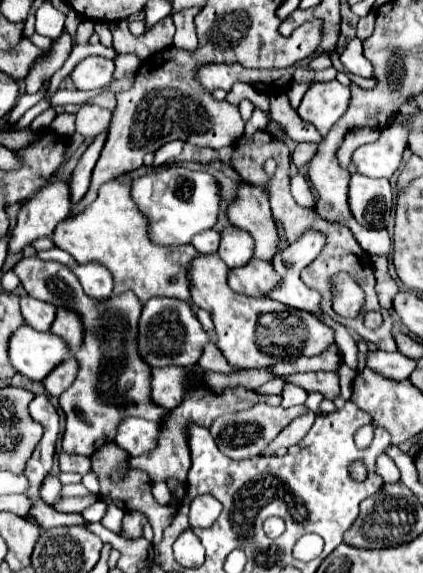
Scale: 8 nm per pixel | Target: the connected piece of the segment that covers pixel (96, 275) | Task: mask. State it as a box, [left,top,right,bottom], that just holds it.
[38,248,112,298]

